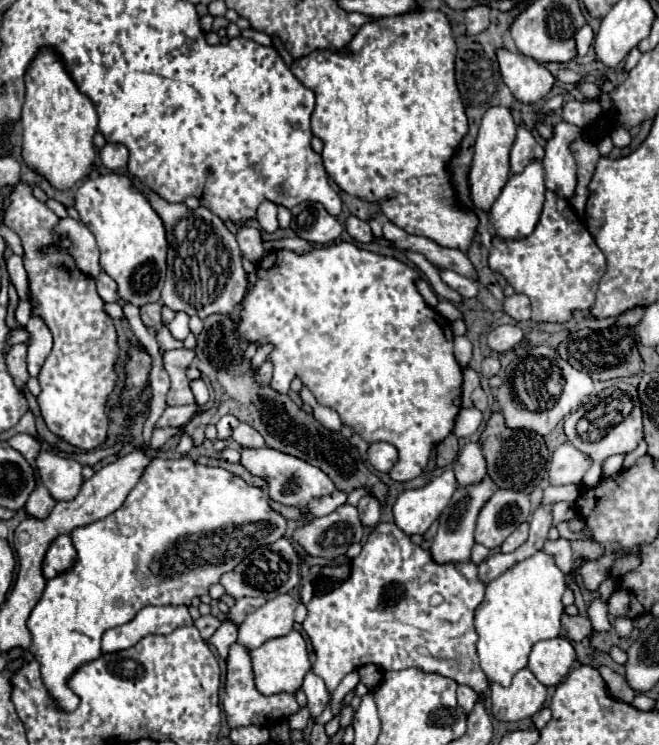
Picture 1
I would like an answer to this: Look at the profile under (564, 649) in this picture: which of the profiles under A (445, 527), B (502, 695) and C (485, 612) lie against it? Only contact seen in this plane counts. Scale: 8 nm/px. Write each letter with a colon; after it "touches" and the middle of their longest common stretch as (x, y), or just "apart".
A: apart
B: touches (537, 678)
C: touches (535, 643)

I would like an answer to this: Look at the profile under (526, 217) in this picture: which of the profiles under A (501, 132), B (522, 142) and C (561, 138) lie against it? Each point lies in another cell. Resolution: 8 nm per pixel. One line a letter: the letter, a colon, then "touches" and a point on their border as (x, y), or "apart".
A: touches (499, 192)
B: touches (526, 164)
C: touches (544, 174)

